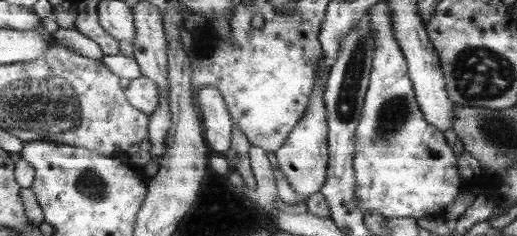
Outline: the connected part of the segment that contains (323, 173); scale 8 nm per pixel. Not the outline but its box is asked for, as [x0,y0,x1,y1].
[275,61,332,200]

